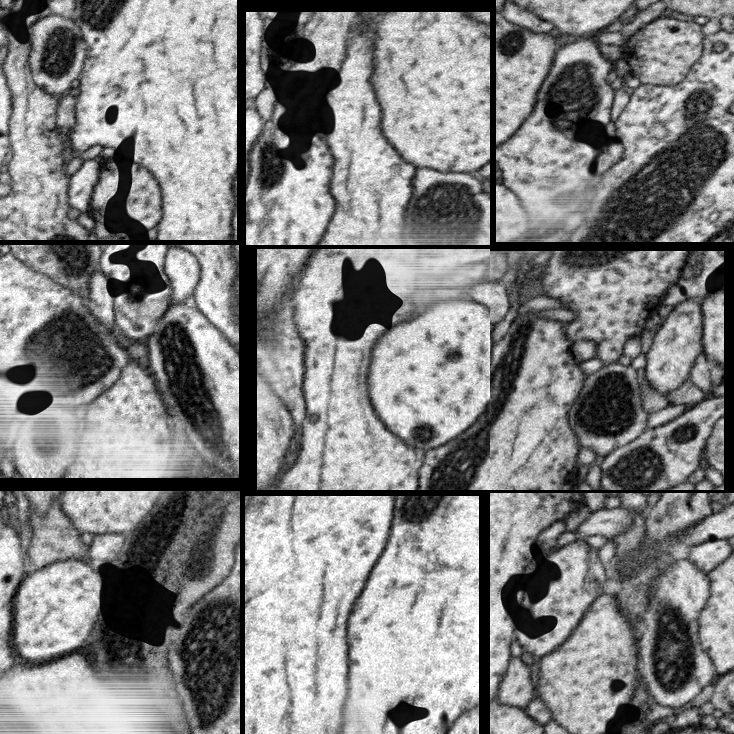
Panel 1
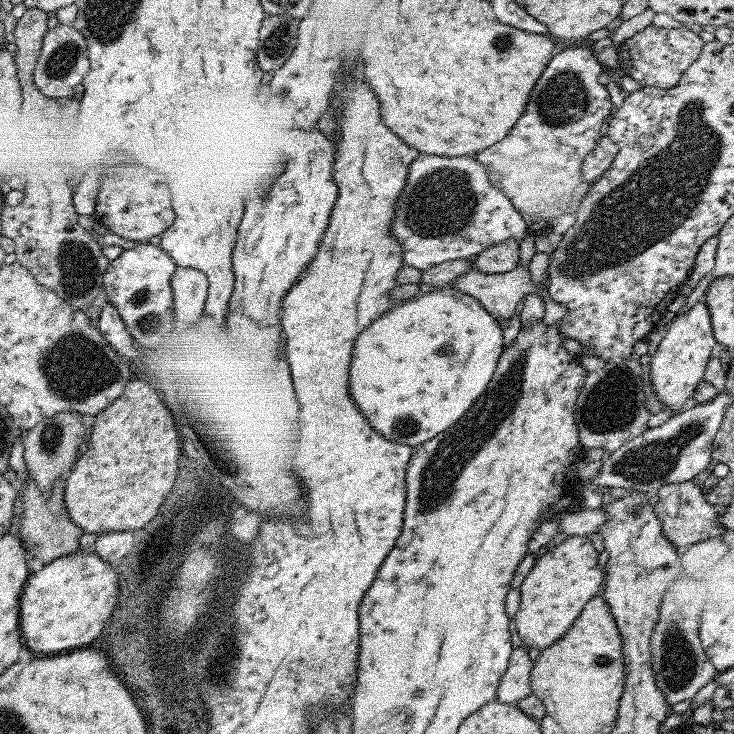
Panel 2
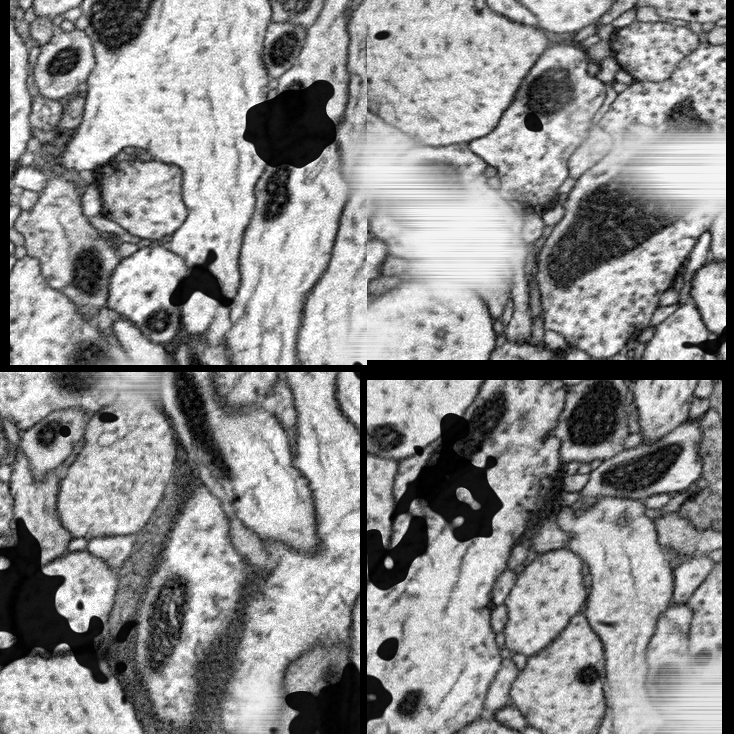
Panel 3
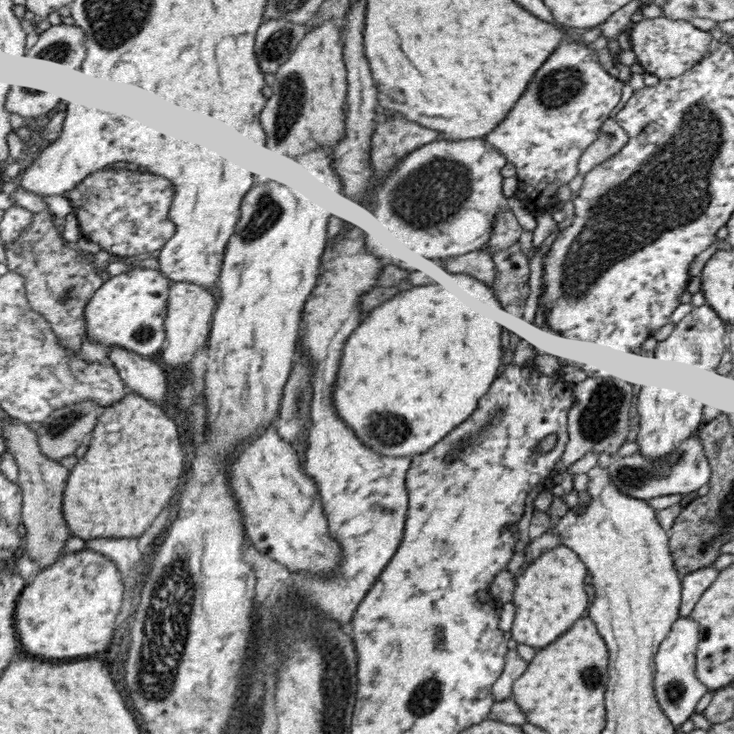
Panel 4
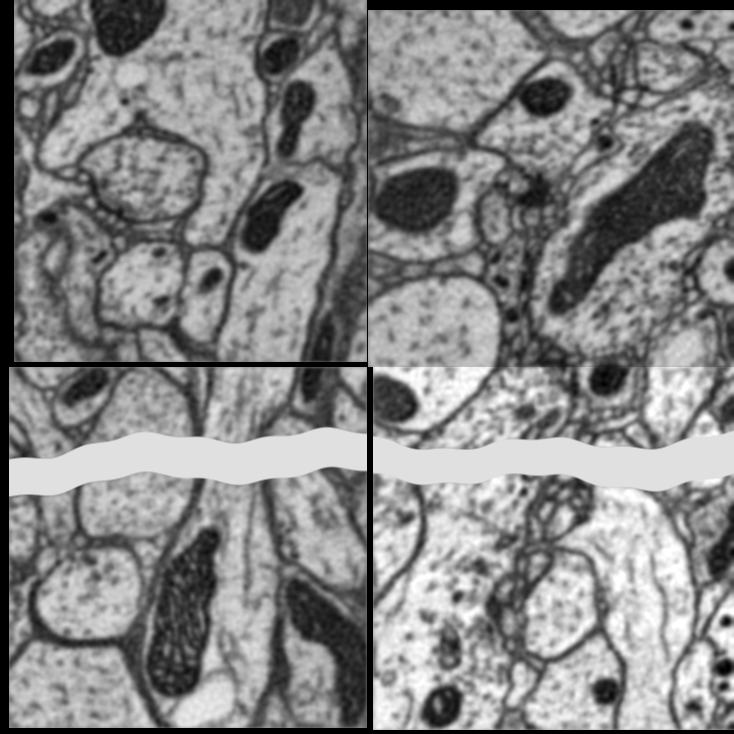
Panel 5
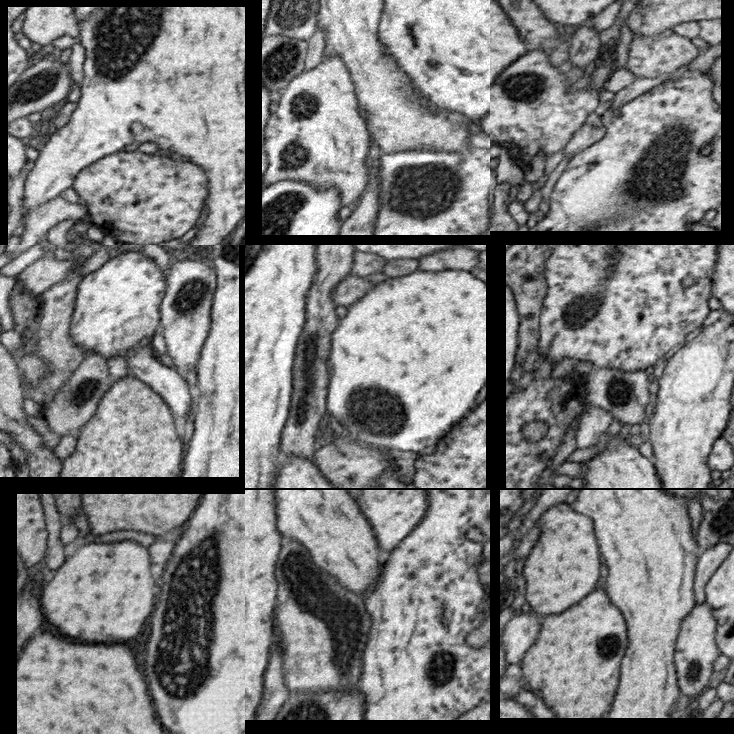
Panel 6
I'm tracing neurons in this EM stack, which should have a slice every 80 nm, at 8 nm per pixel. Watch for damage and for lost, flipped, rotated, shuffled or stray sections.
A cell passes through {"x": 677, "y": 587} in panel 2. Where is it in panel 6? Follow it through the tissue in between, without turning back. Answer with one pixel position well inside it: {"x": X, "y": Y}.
{"x": 695, "y": 650}

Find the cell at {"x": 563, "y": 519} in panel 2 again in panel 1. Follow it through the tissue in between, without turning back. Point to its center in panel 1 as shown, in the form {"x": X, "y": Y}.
{"x": 609, "y": 523}

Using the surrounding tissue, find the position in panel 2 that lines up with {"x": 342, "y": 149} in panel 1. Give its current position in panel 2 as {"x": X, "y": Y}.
{"x": 342, "y": 137}

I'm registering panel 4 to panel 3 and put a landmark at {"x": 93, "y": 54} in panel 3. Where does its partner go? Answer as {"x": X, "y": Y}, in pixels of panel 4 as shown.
{"x": 89, "y": 44}

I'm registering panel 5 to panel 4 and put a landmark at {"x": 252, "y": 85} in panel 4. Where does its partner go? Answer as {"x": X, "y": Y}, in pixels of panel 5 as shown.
{"x": 258, "y": 88}

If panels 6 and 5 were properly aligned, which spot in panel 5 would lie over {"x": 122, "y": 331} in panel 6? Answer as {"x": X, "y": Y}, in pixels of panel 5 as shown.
{"x": 140, "y": 321}

